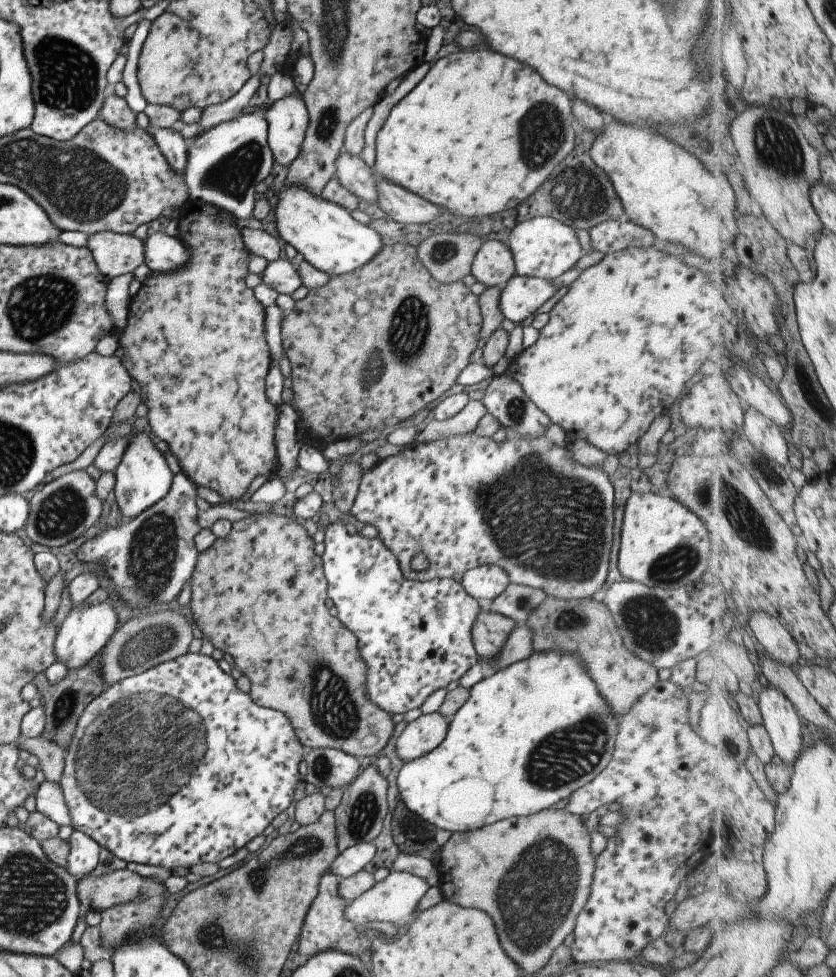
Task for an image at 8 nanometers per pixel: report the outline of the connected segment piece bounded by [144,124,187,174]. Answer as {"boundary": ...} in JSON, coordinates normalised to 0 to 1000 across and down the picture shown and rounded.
{"boundary":[[[181,127],[172,133],[188,147],[188,151],[200,164],[200,170],[209,174],[212,178],[217,178],[220,175],[221,160],[224,160],[224,144],[219,142],[219,139],[202,130],[188,131]]]}

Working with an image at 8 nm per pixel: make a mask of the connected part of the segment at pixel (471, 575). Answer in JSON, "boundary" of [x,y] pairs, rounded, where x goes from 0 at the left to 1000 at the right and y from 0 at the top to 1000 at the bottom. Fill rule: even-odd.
{"boundary":[[[575,578],[557,583],[549,596],[556,608],[568,614],[591,613],[609,597],[608,588],[592,578]]]}

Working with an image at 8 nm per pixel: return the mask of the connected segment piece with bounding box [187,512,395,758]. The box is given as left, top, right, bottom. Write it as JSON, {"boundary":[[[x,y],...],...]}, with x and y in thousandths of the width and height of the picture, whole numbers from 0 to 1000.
{"boundary":[[[325,524],[319,526],[298,526],[291,532],[276,535],[274,547],[269,551],[258,551],[257,555],[245,563],[237,566],[231,585],[224,598],[227,601],[226,622],[228,626],[228,635],[231,639],[239,645],[240,655],[249,655],[255,663],[262,664],[267,669],[272,668],[281,679],[281,684],[288,688],[288,692],[293,692],[298,696],[299,707],[298,714],[307,723],[323,725],[341,731],[341,735],[347,737],[348,745],[353,749],[353,755],[360,759],[360,764],[372,767],[403,767],[422,776],[439,776],[439,774],[449,774],[455,772],[458,764],[463,762],[468,749],[470,749],[469,731],[456,727],[453,723],[444,721],[439,716],[437,710],[437,690],[439,690],[439,682],[437,678],[429,673],[429,663],[427,663],[427,653],[413,643],[403,635],[403,632],[396,631],[392,623],[389,622],[389,613],[391,608],[390,594],[384,581],[383,569],[374,564],[374,552],[367,548],[365,541],[353,534],[350,530],[340,527],[330,527]]]}

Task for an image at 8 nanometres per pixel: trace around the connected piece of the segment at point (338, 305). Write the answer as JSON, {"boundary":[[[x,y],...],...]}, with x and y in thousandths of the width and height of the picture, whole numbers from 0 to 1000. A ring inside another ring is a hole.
{"boundary":[[[488,250],[456,251],[451,260],[437,268],[432,274],[422,276],[408,282],[395,282],[389,293],[374,295],[367,298],[367,301],[360,307],[350,311],[350,315],[340,322],[335,332],[336,354],[342,368],[347,375],[347,391],[350,403],[348,418],[358,428],[358,434],[361,438],[361,451],[377,456],[396,454],[409,448],[422,448],[429,446],[440,440],[453,441],[463,436],[474,436],[487,432],[501,421],[510,418],[511,414],[523,409],[532,400],[537,399],[545,392],[547,385],[551,379],[561,373],[561,362],[568,358],[571,348],[573,348],[573,338],[575,334],[575,321],[573,321],[573,311],[571,304],[559,295],[554,288],[544,288],[535,291],[520,289],[513,278],[499,264],[498,253]],[[437,306],[443,310],[443,316],[437,321],[427,321],[422,317],[423,309]]]}

